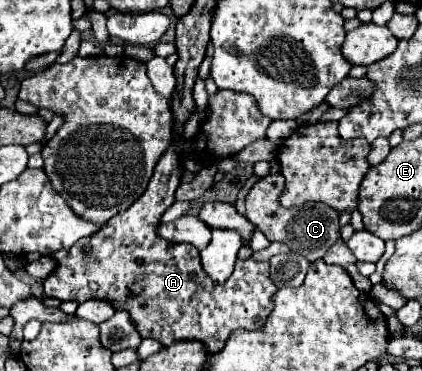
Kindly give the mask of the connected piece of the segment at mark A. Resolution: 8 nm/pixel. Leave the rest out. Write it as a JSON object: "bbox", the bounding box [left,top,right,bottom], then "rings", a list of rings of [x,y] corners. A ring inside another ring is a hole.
{"bbox":[43,145,277,353],"rings":[[[171,145],[171,147],[163,153],[163,157],[159,159],[159,163],[155,165],[155,173],[153,173],[153,177],[151,177],[151,181],[149,181],[149,185],[147,185],[147,191],[145,191],[125,213],[117,213],[117,217],[113,217],[113,219],[107,223],[107,227],[101,227],[97,233],[93,233],[93,235],[89,235],[89,237],[83,237],[83,239],[77,241],[77,245],[73,245],[69,251],[63,251],[63,249],[61,249],[61,251],[53,253],[53,257],[57,259],[57,269],[51,273],[51,277],[47,277],[47,279],[43,281],[43,287],[45,287],[45,295],[47,295],[47,297],[55,297],[55,299],[59,299],[59,301],[77,301],[77,303],[83,303],[83,301],[87,301],[87,299],[107,299],[107,301],[111,301],[117,309],[127,309],[127,311],[129,311],[131,321],[133,321],[133,325],[137,327],[137,331],[141,333],[141,337],[157,339],[161,345],[171,345],[173,341],[185,341],[185,339],[189,339],[189,341],[199,339],[199,341],[203,341],[203,343],[207,345],[207,351],[215,353],[215,351],[219,351],[219,349],[225,345],[227,337],[229,337],[235,329],[241,329],[241,327],[243,327],[243,329],[249,329],[249,331],[251,331],[251,329],[259,329],[259,327],[265,323],[267,315],[271,313],[271,295],[277,291],[277,287],[269,281],[269,263],[257,263],[257,261],[253,261],[253,259],[237,261],[235,271],[233,271],[233,275],[229,277],[229,281],[225,281],[225,285],[213,285],[213,281],[209,281],[209,277],[205,277],[205,273],[203,273],[203,269],[201,269],[201,261],[199,261],[199,251],[193,249],[193,245],[187,243],[174,243],[174,245],[171,245],[170,242],[157,235],[157,227],[159,227],[161,215],[163,215],[165,209],[175,201],[173,195],[175,195],[175,189],[179,187],[181,167],[183,167],[181,155],[177,153],[175,145]]]}

